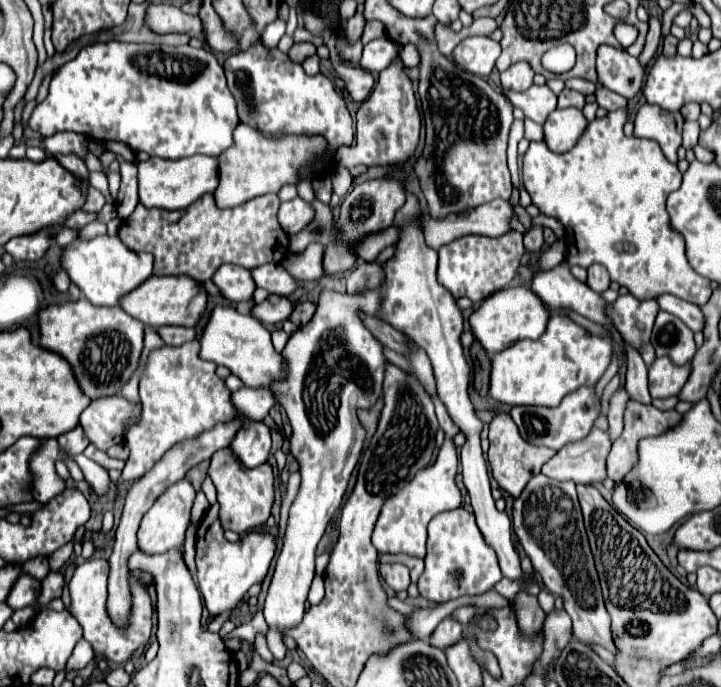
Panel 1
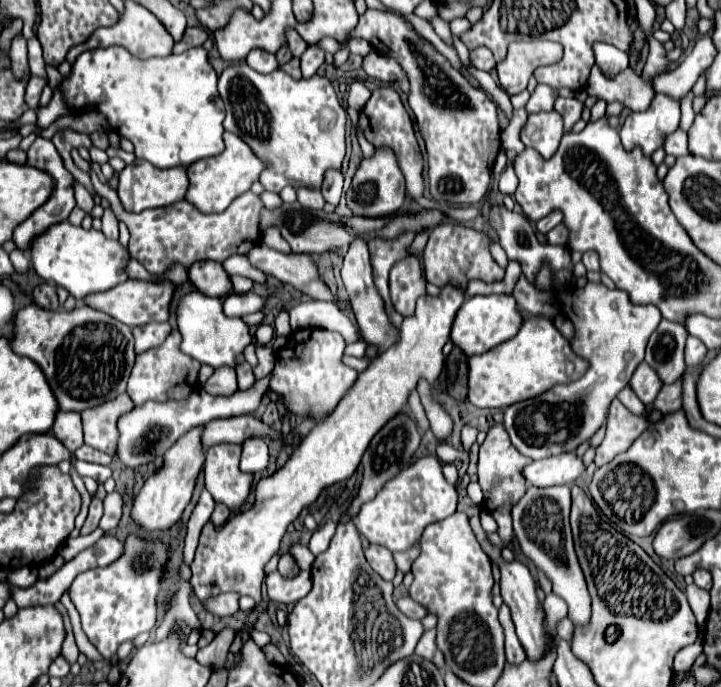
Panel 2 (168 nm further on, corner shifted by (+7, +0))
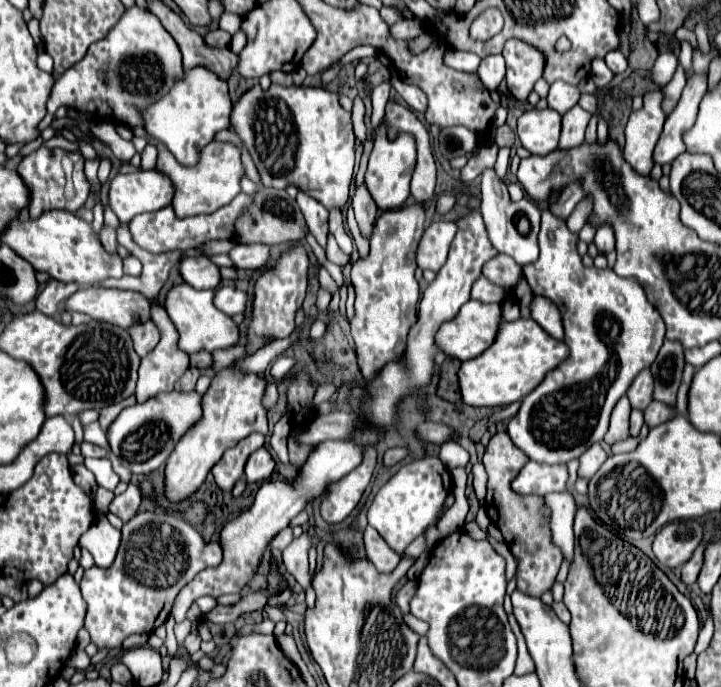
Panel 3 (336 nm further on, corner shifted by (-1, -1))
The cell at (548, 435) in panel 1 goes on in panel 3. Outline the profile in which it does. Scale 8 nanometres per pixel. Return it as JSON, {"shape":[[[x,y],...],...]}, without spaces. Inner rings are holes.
{"shape":[[[548,210],[542,212],[542,228],[538,238],[540,258],[524,266],[524,276],[534,294],[552,300],[560,308],[566,332],[564,342],[570,348],[570,358],[564,360],[562,366],[548,372],[542,386],[522,400],[518,414],[508,422],[508,434],[530,460],[540,464],[564,464],[582,456],[594,442],[602,442],[614,404],[626,394],[636,374],[654,362],[664,342],[666,328],[662,316],[646,300],[642,286],[634,278],[620,278],[612,270],[584,268],[576,250],[578,234],[572,234],[566,228],[566,222],[552,216]]]}

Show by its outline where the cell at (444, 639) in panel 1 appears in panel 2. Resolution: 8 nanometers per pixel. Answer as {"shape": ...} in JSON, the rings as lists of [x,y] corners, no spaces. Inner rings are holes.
{"shape":[[[434,629],[432,631],[424,631],[424,635],[420,637],[418,645],[416,645],[416,655],[432,661],[440,671],[444,671],[444,661],[442,661],[442,653],[438,653],[438,647],[434,645]]]}

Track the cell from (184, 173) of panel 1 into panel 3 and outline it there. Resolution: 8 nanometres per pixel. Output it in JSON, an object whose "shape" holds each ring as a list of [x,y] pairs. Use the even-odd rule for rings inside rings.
{"shape":[[[138,170],[114,176],[110,182],[108,204],[120,222],[130,222],[136,214],[170,206],[172,198],[174,186],[166,174],[156,170]]]}

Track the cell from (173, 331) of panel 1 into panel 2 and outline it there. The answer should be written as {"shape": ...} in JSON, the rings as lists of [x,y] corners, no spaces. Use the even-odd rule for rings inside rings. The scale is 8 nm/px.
{"shape":[[[148,323],[142,327],[134,327],[132,335],[136,339],[136,353],[144,353],[148,349],[154,349],[162,345],[166,339],[166,333],[170,333],[170,323]]]}

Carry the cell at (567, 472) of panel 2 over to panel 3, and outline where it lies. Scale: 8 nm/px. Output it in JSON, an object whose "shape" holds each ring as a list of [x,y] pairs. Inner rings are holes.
{"shape":[[[528,462],[516,480],[512,482],[512,488],[518,494],[550,494],[550,492],[562,492],[566,490],[568,482],[568,466],[566,464],[556,464],[556,466],[546,466],[538,462]]]}

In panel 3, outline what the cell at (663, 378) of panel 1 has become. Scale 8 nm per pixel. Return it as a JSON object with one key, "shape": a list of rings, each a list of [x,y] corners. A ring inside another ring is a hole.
{"shape":[[[642,370],[630,390],[628,390],[628,398],[630,398],[630,404],[632,408],[638,408],[638,410],[646,410],[646,406],[650,406],[650,402],[654,400],[654,378],[650,374],[650,370]]]}

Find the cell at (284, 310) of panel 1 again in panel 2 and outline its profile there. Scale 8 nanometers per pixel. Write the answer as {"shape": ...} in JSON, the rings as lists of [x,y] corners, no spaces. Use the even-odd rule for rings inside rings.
{"shape":[[[228,293],[222,299],[222,307],[228,317],[242,317],[260,311],[264,307],[264,299],[256,293]]]}

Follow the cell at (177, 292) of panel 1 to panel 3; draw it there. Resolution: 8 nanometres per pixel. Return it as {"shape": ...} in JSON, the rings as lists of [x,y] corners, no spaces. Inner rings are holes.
{"shape":[[[88,286],[76,290],[68,302],[68,312],[82,312],[94,320],[110,322],[120,328],[130,328],[138,322],[150,320],[150,306],[156,300],[146,298],[134,290],[118,290],[104,286]]]}

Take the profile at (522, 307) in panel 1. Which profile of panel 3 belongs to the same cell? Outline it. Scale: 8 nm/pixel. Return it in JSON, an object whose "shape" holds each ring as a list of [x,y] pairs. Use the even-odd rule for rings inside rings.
{"shape":[[[470,300],[460,308],[454,320],[444,322],[444,326],[440,326],[438,346],[446,356],[458,360],[472,360],[492,346],[500,324],[502,324],[502,304],[484,304],[478,300]]]}

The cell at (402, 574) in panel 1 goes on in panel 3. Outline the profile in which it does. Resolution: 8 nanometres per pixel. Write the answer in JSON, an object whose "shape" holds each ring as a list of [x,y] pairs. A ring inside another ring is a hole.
{"shape":[[[366,528],[364,532],[364,546],[366,546],[366,556],[370,558],[370,562],[376,566],[378,572],[382,574],[390,574],[398,562],[400,562],[400,554],[396,554],[386,542],[384,538],[374,530],[374,528]]]}

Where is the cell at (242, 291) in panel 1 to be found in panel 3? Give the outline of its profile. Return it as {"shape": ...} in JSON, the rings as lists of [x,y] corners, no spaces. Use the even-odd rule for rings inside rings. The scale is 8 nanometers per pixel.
{"shape":[[[206,256],[184,258],[180,262],[180,274],[186,284],[194,288],[206,288],[206,290],[216,290],[222,280],[220,268]]]}

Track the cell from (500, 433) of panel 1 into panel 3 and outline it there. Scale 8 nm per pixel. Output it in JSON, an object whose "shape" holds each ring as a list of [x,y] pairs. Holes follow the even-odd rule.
{"shape":[[[498,432],[490,438],[482,462],[488,472],[486,512],[492,520],[492,524],[496,524],[500,528],[508,548],[520,562],[518,564],[518,590],[540,596],[542,592],[552,588],[554,578],[562,566],[562,554],[552,544],[550,530],[546,526],[542,526],[542,524],[546,524],[546,520],[542,520],[542,518],[546,518],[546,514],[548,514],[543,497],[534,496],[534,494],[528,494],[528,496],[514,494],[514,490],[510,486],[512,480],[518,476],[520,468],[528,462],[528,456],[512,444],[512,440],[506,432]]]}

